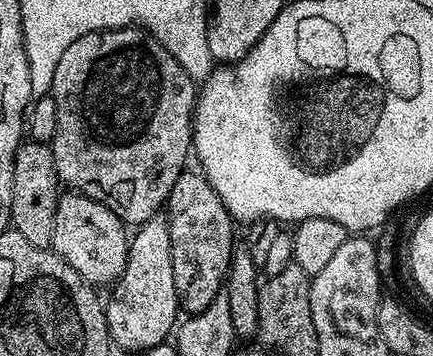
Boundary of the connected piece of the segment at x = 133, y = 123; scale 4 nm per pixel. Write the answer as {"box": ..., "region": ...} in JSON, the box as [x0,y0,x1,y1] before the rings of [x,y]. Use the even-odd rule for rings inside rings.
{"box":[49,26,197,226],"region":[[[138,26],[90,32],[57,62],[49,93],[57,106],[57,130],[49,145],[60,181],[68,189],[101,202],[127,226],[138,226],[153,218],[166,205],[173,182],[183,171],[193,148],[191,121],[197,99],[196,81],[181,70],[177,58]]]}

